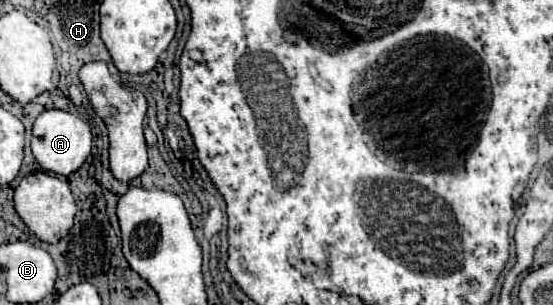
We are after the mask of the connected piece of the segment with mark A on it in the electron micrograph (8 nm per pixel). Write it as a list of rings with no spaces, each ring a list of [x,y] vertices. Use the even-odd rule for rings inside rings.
[[[49,109],[49,111],[43,111],[35,119],[31,149],[33,149],[33,157],[37,159],[37,163],[45,171],[53,171],[57,175],[75,173],[85,163],[85,159],[89,157],[91,143],[93,143],[93,137],[91,137],[89,125],[81,117],[77,117],[77,115],[69,113],[69,111]]]

